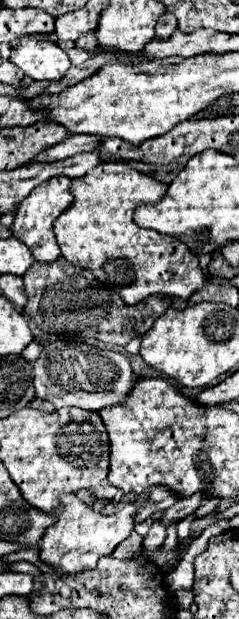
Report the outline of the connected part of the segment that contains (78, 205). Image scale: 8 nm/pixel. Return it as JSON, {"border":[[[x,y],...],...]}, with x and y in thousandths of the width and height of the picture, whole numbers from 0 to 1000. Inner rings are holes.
{"border":[[[481,258],[427,260],[402,273],[368,276],[335,289],[301,289],[301,331],[226,357],[226,376],[234,389],[251,396],[259,415],[285,418],[301,428],[351,431],[393,441],[410,454],[477,467],[527,493],[569,493],[594,483],[628,477],[695,477],[695,480],[753,480],[762,486],[787,486],[803,473],[845,467],[870,457],[862,441],[845,438],[828,415],[745,386],[669,380],[661,373],[586,370],[569,360],[552,360],[552,344],[569,334],[619,328],[661,328],[695,315],[695,299],[619,286],[619,283],[510,263],[481,265]]]}

